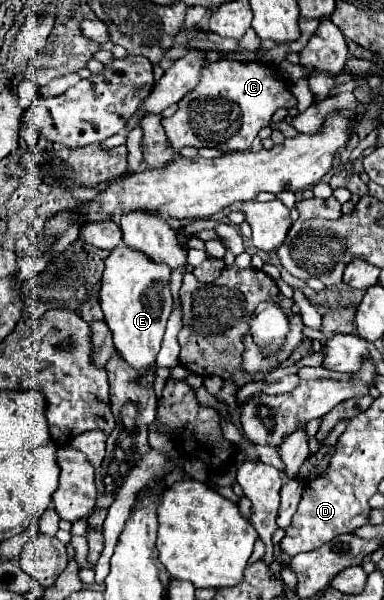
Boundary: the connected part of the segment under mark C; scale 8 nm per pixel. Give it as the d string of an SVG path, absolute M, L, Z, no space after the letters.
M216 60L202 70L200 84L194 92L186 94L178 102L178 110L170 118L162 118L166 138L180 154L182 148L220 148L224 152L250 150L252 140L260 128L270 124L272 114L278 108L294 108L296 96L288 90L288 84L276 78L276 68L264 62L230 62Z

